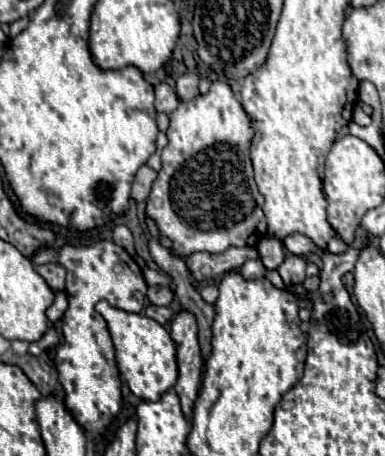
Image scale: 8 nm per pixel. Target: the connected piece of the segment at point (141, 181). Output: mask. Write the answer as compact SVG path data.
M147 165L139 167L135 181L133 181L133 189L131 189L131 199L145 201L149 191L151 191L151 183L155 181L155 177L157 177L157 171L153 171L151 167L147 167Z

